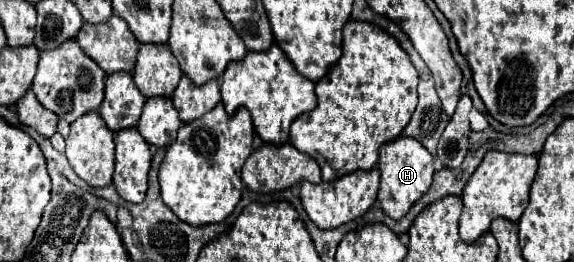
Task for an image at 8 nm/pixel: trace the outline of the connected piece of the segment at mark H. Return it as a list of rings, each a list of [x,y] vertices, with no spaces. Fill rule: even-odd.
[[[399,137],[395,141],[385,143],[379,151],[377,169],[381,171],[381,187],[379,187],[377,201],[381,203],[381,209],[385,211],[385,215],[389,215],[391,219],[401,219],[407,215],[411,205],[421,195],[427,193],[435,173],[433,155],[425,151],[425,147],[417,143],[417,139],[409,139],[409,137]]]

